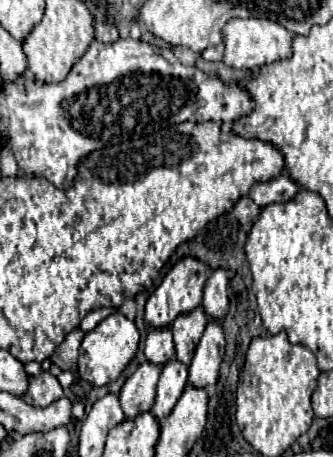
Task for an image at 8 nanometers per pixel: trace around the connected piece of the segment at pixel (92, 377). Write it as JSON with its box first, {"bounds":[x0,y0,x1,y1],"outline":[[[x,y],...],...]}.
{"bounds":[78,312,138,386],"outline":[[[116,312],[102,320],[92,332],[88,332],[80,346],[80,360],[78,360],[78,372],[80,378],[94,386],[106,386],[114,382],[122,370],[128,366],[128,362],[136,356],[138,350],[138,330],[132,320],[128,320],[124,314]]]}

